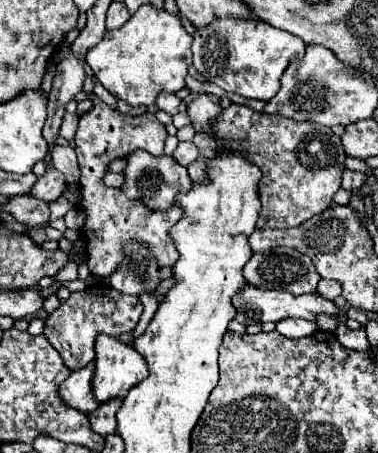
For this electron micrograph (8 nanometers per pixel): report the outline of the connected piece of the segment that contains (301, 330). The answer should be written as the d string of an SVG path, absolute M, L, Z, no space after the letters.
M284 319L282 323L276 323L276 331L290 339L312 335L316 329L318 327L314 321L302 321L302 319Z

